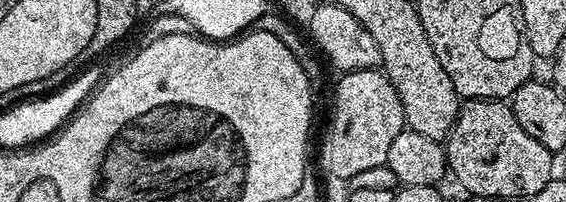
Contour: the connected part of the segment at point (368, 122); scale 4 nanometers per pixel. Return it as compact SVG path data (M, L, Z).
M378 68L344 72L337 77L330 121L318 144L318 164L334 180L349 182L356 174L385 164L388 146L406 128L396 90L386 73Z

